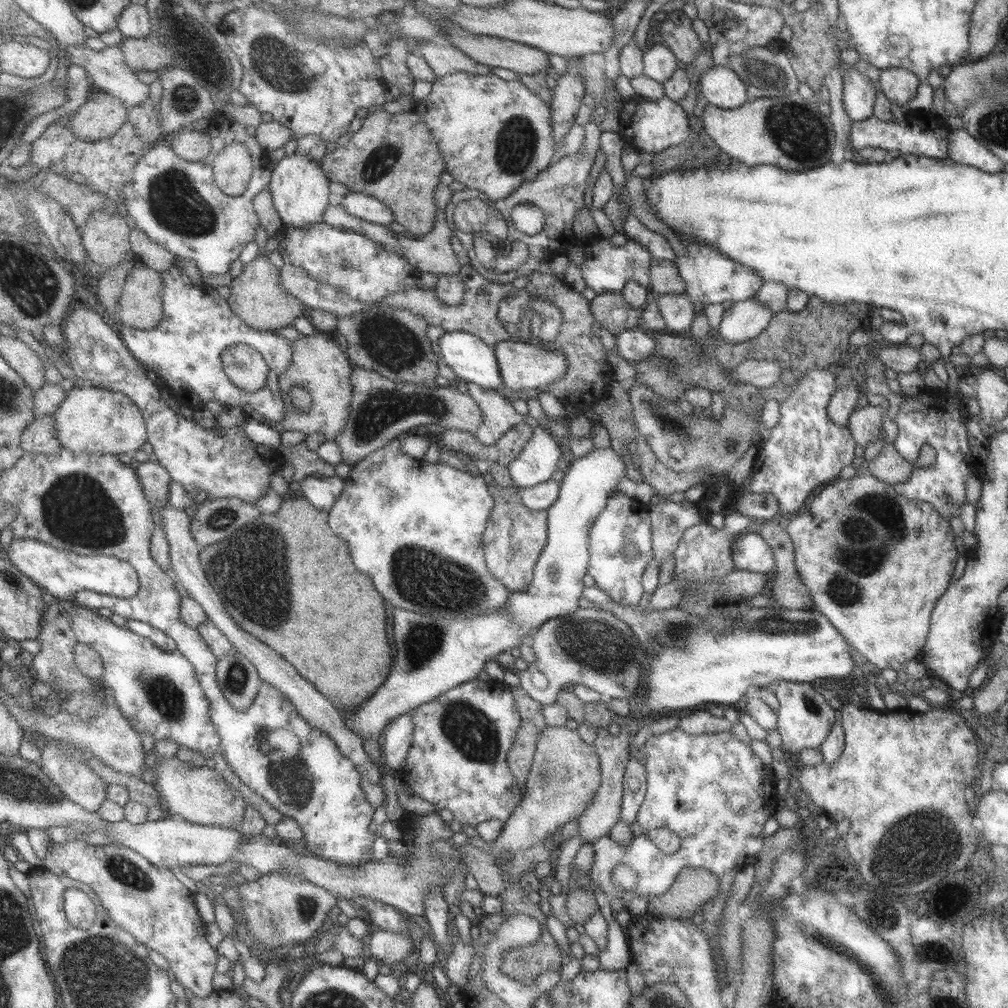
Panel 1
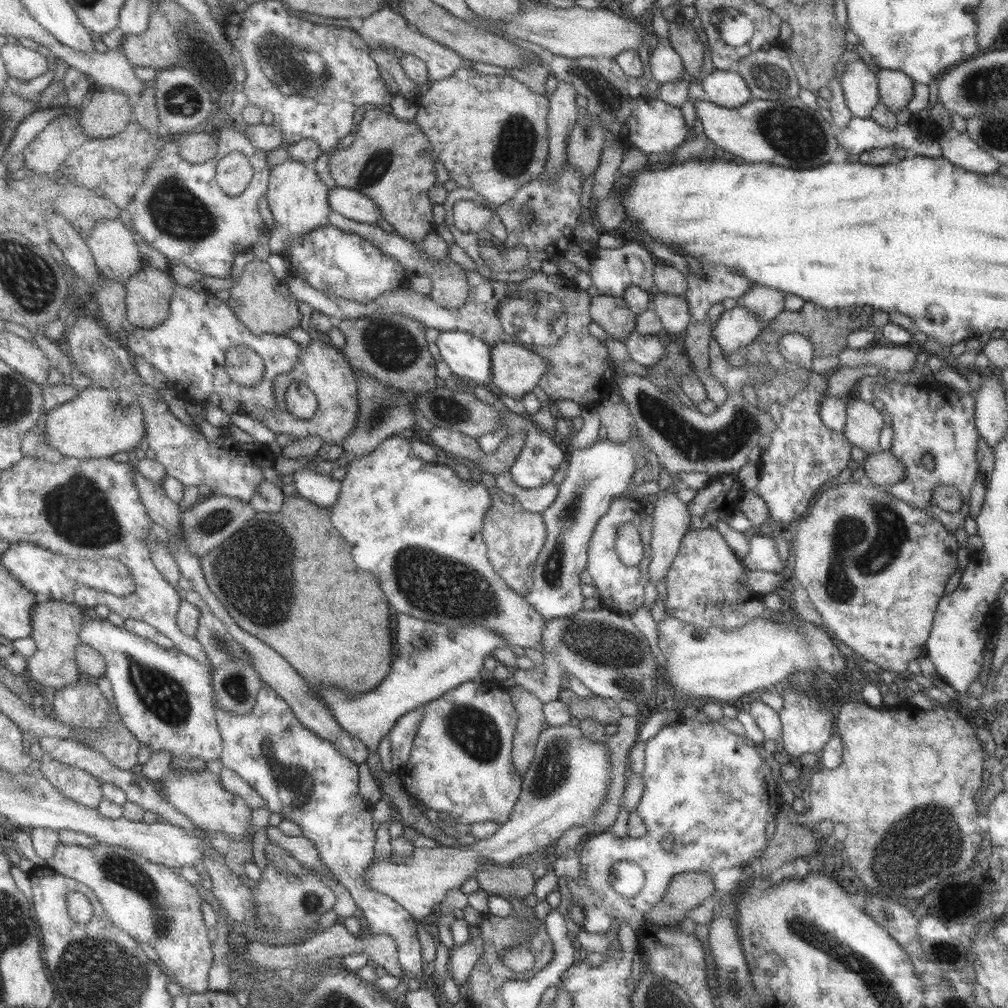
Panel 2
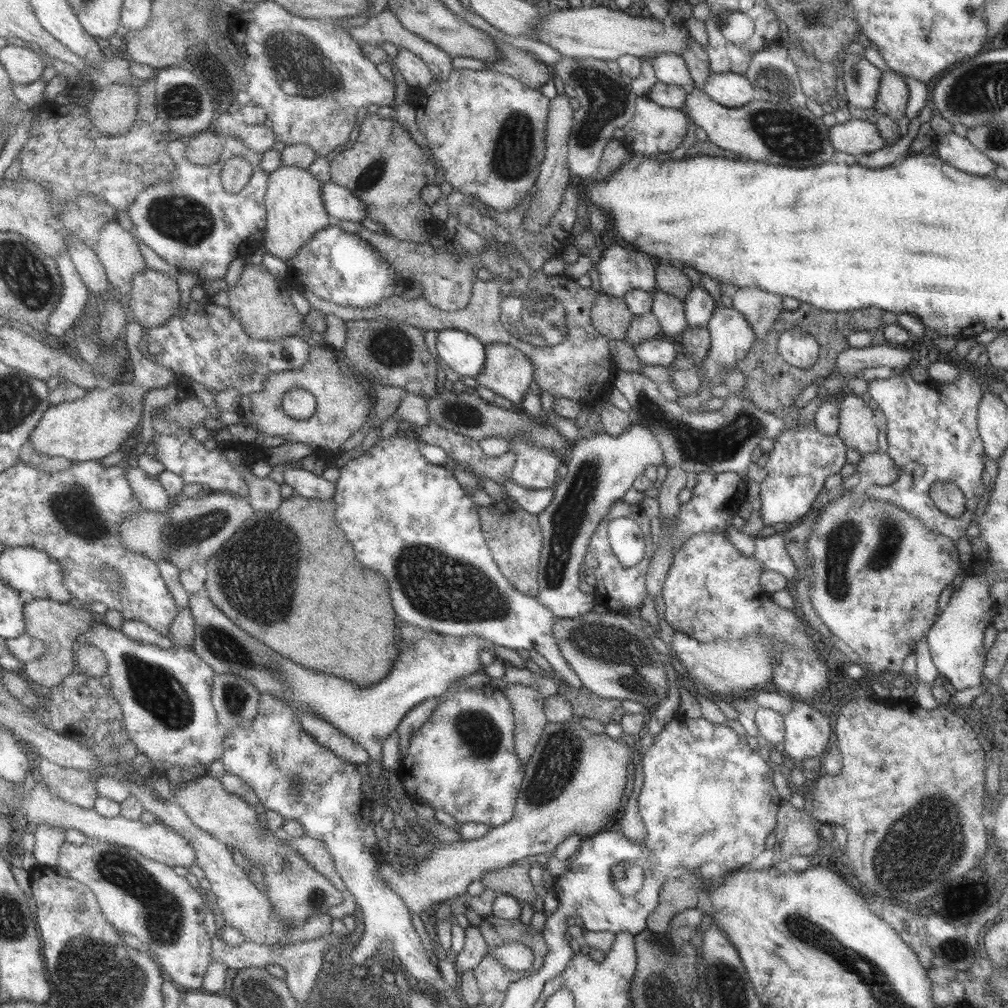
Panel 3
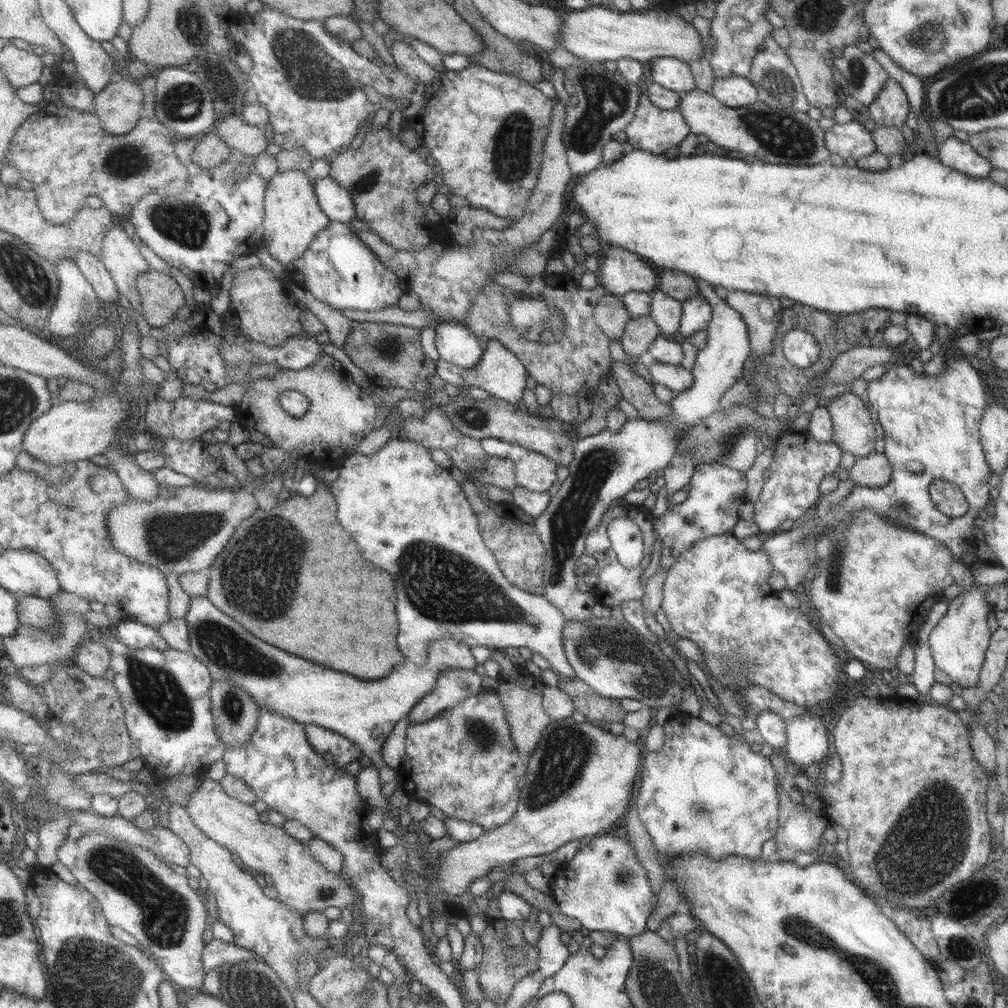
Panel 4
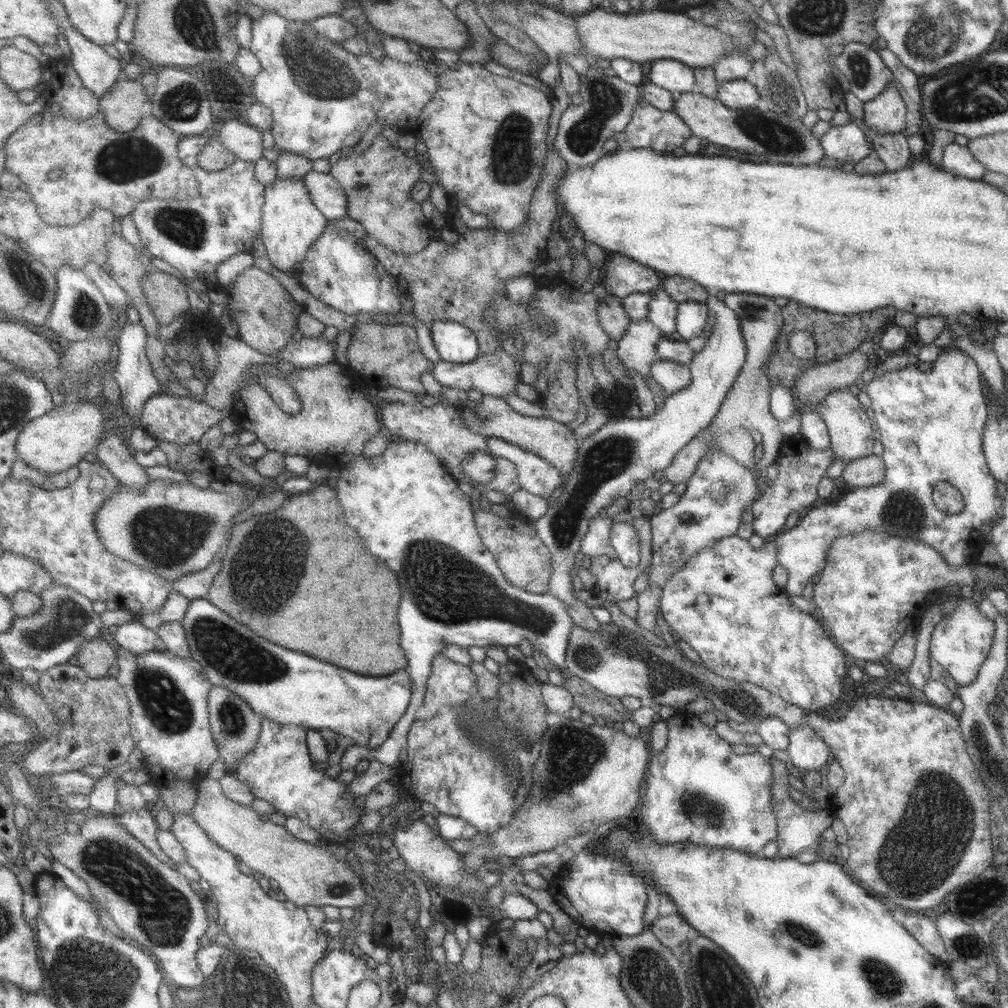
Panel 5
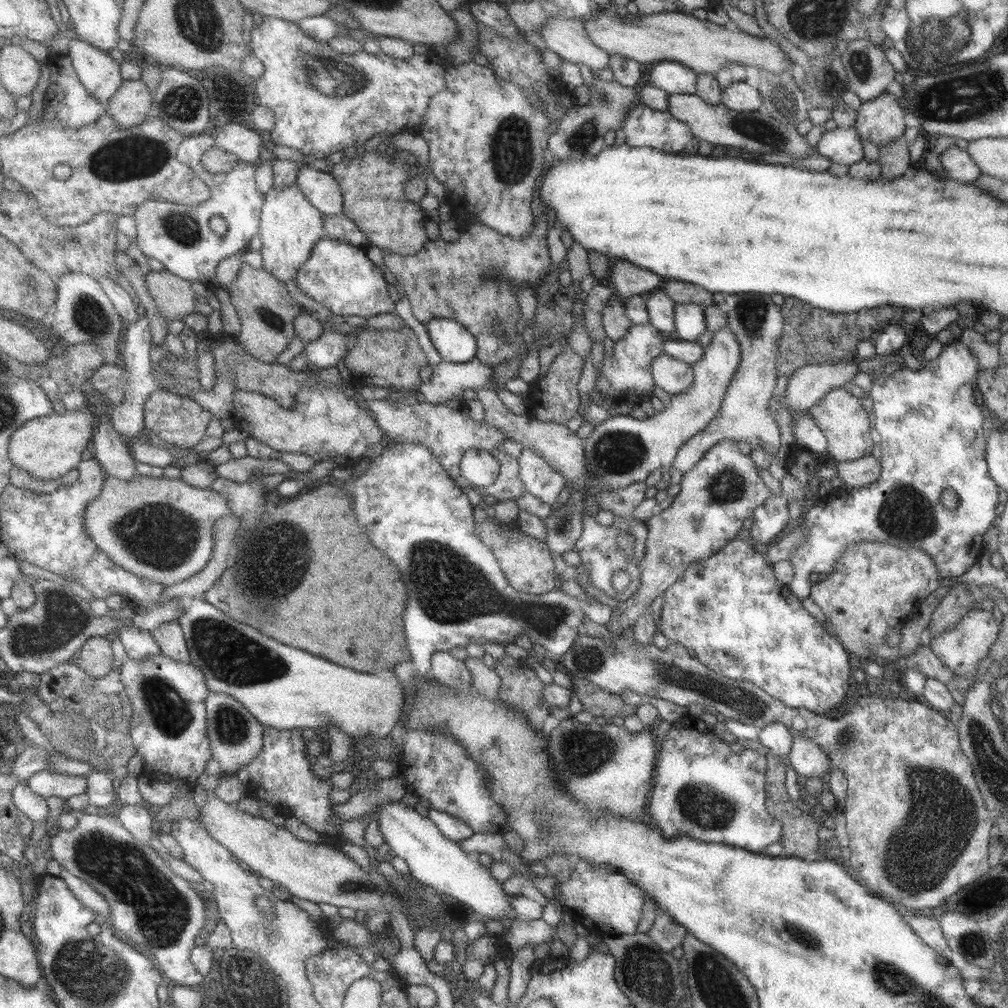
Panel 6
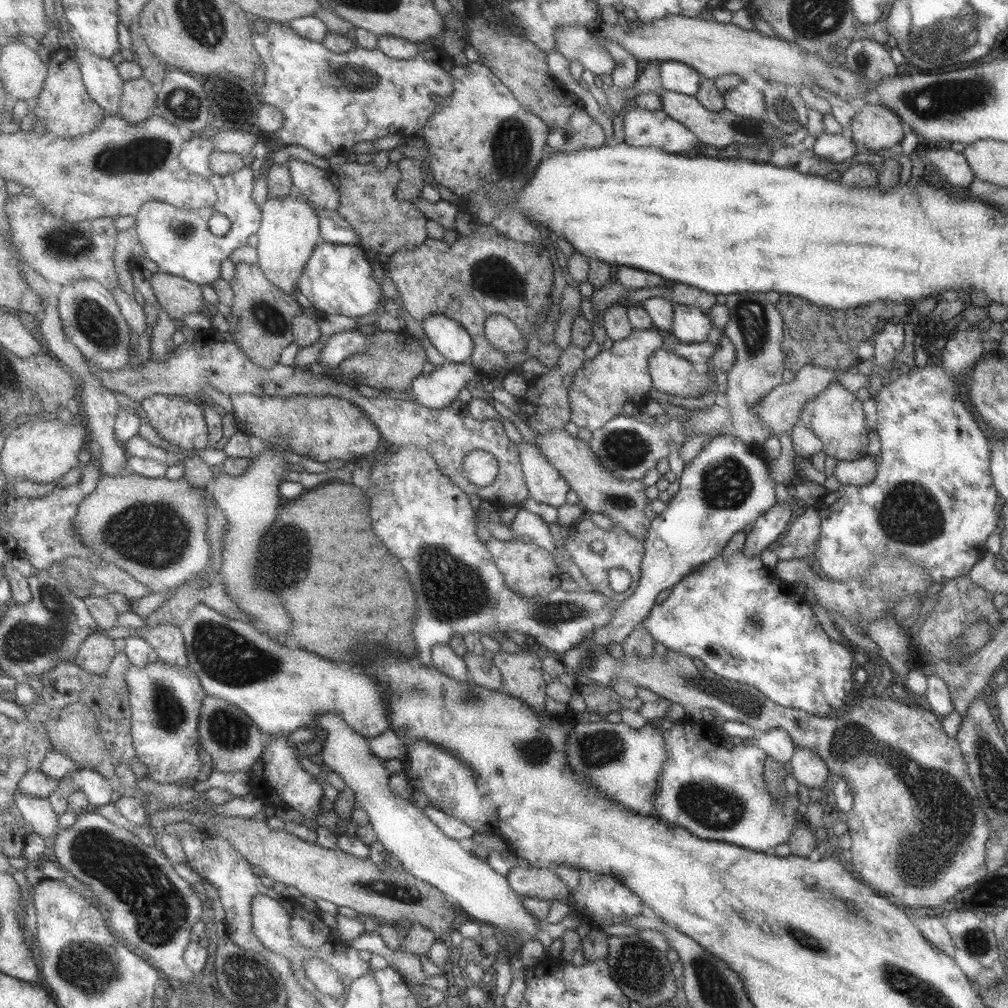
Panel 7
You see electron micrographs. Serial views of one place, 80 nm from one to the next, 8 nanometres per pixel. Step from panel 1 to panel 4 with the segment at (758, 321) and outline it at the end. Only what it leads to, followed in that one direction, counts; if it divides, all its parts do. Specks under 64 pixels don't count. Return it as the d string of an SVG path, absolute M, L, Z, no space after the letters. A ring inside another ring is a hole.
M694 278L699 294L707 301L712 312L706 328L705 346L697 352L690 373L693 375L693 382L688 389L674 393L674 397L668 402L671 412L664 419L636 419L625 421L617 432L611 432L605 427L599 434L593 434L577 440L576 457L569 466L569 475L561 484L556 495L551 500L549 508L536 518L536 529L540 534L548 553L545 557L545 596L553 601L566 616L567 620L587 622L592 617L592 606L596 603L595 595L589 590L581 591L577 588L577 582L583 576L583 570L588 567L586 561L586 542L589 533L600 524L600 518L607 510L614 505L618 499L633 489L633 485L643 480L656 470L664 469L678 448L677 437L683 435L683 431L695 426L700 420L704 420L710 414L720 410L719 398L729 390L729 387L743 376L745 361L750 356L750 346L747 338L746 324L741 315L729 307L710 286L703 280Z

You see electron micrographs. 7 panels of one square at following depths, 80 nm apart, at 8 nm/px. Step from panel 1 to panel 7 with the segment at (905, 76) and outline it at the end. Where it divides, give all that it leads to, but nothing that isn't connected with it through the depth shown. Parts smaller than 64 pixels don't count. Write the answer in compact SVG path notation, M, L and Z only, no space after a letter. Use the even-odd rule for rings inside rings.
M876 102L857 105L849 123L849 135L859 148L869 152L881 149L896 150L905 133L905 125L888 108Z

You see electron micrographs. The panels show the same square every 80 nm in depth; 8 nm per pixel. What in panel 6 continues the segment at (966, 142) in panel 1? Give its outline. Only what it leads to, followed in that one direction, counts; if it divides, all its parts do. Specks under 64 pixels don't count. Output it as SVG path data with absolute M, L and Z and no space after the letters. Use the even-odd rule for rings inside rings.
M955 145L941 152L939 160L947 178L955 182L973 183L981 176L981 170L971 161L968 152L959 150Z

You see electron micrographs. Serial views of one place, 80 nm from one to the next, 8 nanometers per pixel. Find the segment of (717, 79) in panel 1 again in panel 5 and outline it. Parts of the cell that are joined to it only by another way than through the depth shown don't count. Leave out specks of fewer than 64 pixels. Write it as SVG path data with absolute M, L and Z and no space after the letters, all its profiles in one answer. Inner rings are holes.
M739 78L719 83L716 99L733 110L753 108L762 101L753 84Z

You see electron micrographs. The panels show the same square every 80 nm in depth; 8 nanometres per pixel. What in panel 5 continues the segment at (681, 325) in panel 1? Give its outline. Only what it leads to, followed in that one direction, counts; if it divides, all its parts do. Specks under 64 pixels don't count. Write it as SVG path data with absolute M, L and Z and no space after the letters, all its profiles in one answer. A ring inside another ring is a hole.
M661 288L651 292L651 296L646 319L668 336L676 330L675 317L678 303L669 298Z

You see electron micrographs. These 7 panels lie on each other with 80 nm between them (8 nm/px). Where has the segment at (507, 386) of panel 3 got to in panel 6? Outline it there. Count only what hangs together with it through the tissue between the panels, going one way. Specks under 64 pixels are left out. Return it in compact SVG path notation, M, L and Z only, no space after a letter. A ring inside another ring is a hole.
M476 356L466 363L443 361L433 366L428 381L420 384L419 391L425 400L437 406L461 396L465 391L487 389L493 378L493 367L483 364Z

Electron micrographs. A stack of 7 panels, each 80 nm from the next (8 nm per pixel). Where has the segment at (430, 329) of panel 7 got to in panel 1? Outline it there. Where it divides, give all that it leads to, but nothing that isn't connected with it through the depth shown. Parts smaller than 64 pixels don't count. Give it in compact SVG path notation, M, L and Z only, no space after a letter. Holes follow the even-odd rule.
M447 331L438 342L443 361L457 377L486 389L510 394L504 386L494 346L471 332Z

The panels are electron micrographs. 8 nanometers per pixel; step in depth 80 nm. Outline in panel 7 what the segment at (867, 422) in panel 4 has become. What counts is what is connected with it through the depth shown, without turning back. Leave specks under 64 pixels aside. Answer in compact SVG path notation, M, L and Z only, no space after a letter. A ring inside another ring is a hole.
M829 382L817 397L802 404L797 421L821 441L820 451L837 461L853 460L869 454L867 443L870 429L865 422L861 401L850 393L849 387Z

